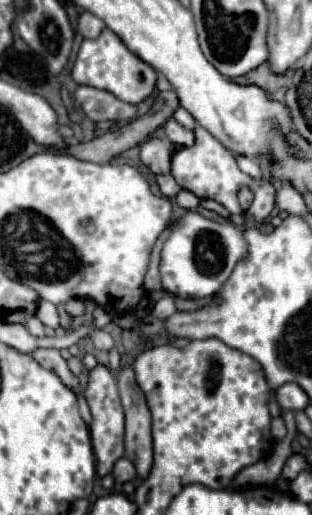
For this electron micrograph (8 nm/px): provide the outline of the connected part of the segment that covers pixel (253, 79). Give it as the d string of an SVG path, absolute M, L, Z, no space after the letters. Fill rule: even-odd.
M262 63L256 71L250 71L250 73L246 75L246 81L242 79L242 83L244 83L244 85L256 85L256 87L260 87L260 89L264 89L264 91L268 91L268 93L272 95L274 91L278 91L280 87L284 87L284 85L290 81L292 73L294 73L294 69L288 71L286 75L280 75L280 77L278 77L278 75L272 75L268 63Z

